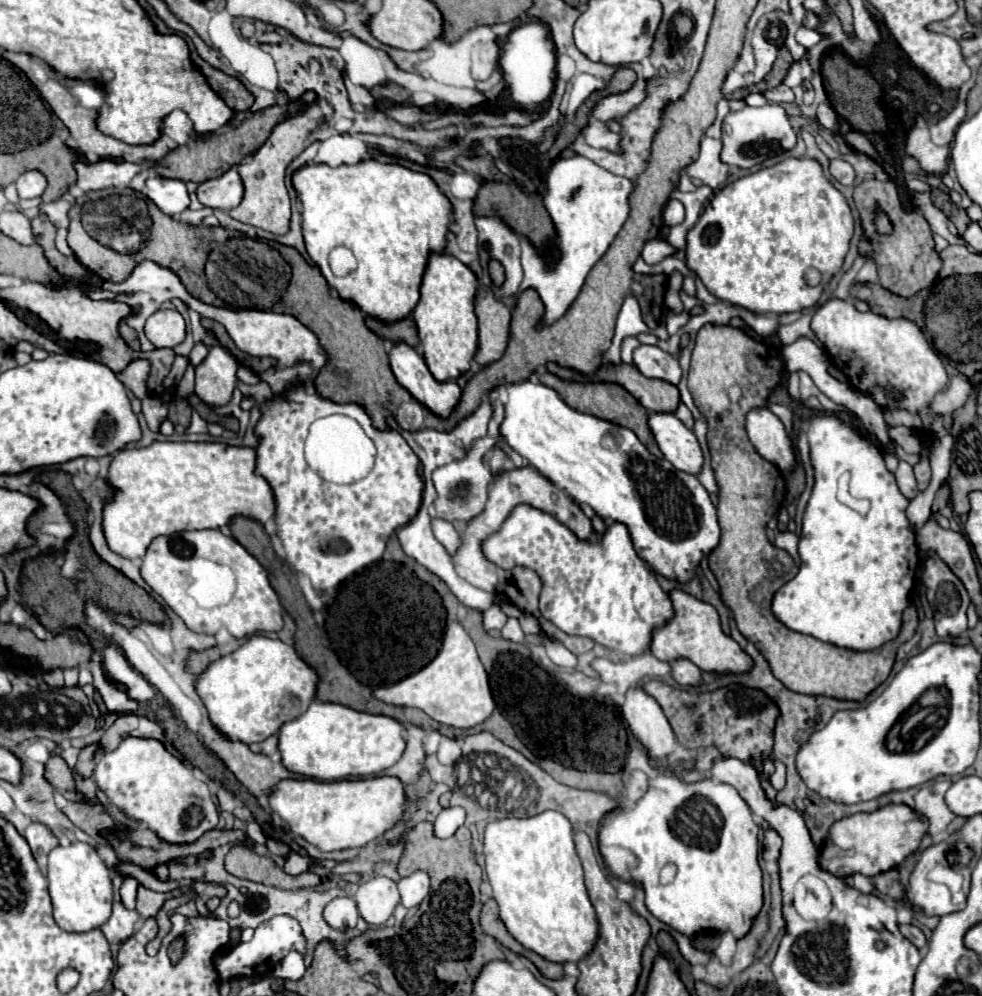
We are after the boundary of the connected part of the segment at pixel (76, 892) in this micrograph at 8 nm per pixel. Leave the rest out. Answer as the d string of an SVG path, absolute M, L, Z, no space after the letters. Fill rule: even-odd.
M84 842L56 846L48 856L48 890L54 906L54 920L66 932L88 932L108 922L112 914L114 890L104 858Z

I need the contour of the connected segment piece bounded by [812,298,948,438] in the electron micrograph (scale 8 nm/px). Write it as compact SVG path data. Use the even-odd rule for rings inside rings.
M830 298L816 310L812 330L826 348L828 356L834 362L836 358L842 360L848 366L844 372L858 392L872 398L880 408L900 408L918 414L924 428L916 432L922 438L936 438L930 424L938 414L932 412L930 404L934 396L946 388L948 376L943 357L934 350L926 334L914 322L904 318L888 320L874 312L858 312L852 302ZM888 392L898 392L900 400L890 398Z

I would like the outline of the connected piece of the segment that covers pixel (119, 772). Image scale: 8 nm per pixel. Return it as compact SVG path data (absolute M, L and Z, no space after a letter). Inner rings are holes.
M134 736L122 738L122 742L116 750L106 752L104 756L98 758L96 770L94 770L94 780L96 780L98 788L112 800L114 806L118 806L130 818L148 824L148 828L154 830L166 842L194 842L204 832L214 830L218 824L218 808L212 802L206 782L198 780L194 776L194 772L182 760L172 756L160 740L134 738Z

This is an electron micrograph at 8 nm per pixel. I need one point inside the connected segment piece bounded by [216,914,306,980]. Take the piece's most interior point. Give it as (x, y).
(272, 940)

